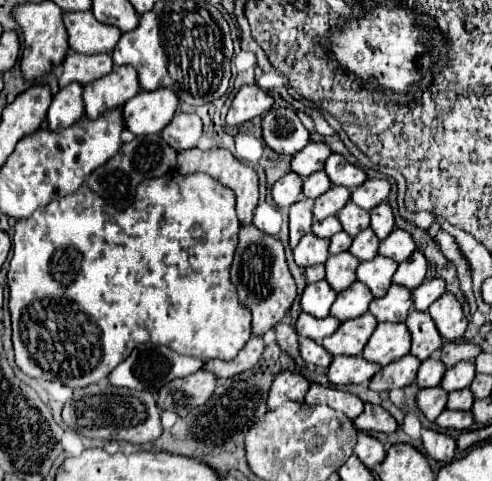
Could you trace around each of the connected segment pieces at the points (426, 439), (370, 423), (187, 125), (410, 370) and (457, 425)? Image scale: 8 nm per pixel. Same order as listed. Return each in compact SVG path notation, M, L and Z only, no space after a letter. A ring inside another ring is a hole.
M423 429L421 431L423 435L423 447L427 451L429 457L441 461L441 463L449 463L455 455L455 439L447 433L439 433L439 431L433 431L433 429Z
M365 403L365 411L357 417L359 431L383 431L393 433L397 429L397 421L379 405Z
M175 113L173 121L163 129L161 137L175 149L175 151L183 151L183 149L191 149L199 143L201 137L201 117L195 113Z
M405 355L389 365L385 365L371 381L369 387L373 391L391 391L395 387L407 387L417 379L417 369L421 361L413 355Z
M445 409L435 421L437 421L437 425L441 425L441 427L459 429L459 431L469 429L469 427L475 423L471 411L451 411L451 409Z

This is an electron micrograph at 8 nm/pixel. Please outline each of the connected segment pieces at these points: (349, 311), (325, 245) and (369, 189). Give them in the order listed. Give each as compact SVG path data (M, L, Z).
M355 281L349 289L345 289L337 295L337 299L331 307L331 315L335 315L339 321L359 317L359 315L367 313L367 307L371 301L373 301L371 291L367 291L367 287L363 287L363 283Z
M307 233L299 241L299 245L293 249L293 257L295 257L295 263L301 267L325 263L329 257L329 241L319 239L313 233Z
M367 179L363 185L351 191L351 201L371 211L389 197L389 191L391 191L391 185L387 179Z

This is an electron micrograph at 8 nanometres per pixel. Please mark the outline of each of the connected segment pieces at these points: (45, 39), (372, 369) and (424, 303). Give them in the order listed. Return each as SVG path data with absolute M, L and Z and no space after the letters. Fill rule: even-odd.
M17 3L13 7L13 19L17 21L17 25L23 31L23 59L21 59L21 69L25 79L35 79L47 71L51 71L55 65L63 63L65 55L67 55L67 31L63 27L61 21L61 13L59 7L55 7L55 3Z
M347 355L347 357L333 357L333 363L329 365L327 377L333 385L345 385L345 383L367 383L381 365L365 361L359 355Z
M431 279L431 281L425 281L421 283L417 289L413 289L413 307L417 311L427 311L429 305L433 301L437 301L443 293L447 291L447 283L443 283L443 279Z

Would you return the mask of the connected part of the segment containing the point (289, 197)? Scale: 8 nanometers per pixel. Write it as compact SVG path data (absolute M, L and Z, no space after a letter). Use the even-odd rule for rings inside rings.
M293 171L283 175L283 179L279 179L273 189L271 189L271 195L273 195L273 201L279 205L279 207L289 207L293 205L295 201L299 201L301 197L301 185L303 185L303 179L299 175L295 175Z

